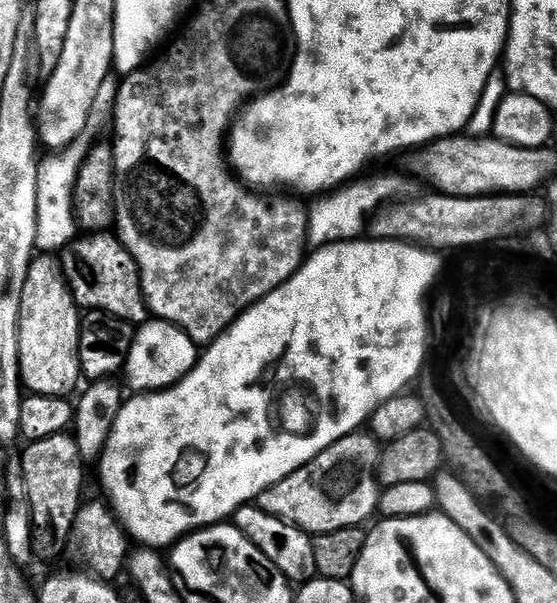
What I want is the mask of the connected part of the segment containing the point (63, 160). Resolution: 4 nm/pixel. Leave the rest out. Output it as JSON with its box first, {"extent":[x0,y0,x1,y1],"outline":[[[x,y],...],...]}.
{"extent":[35,74,119,252],"outline":[[[110,74],[105,78],[104,83],[100,85],[97,91],[93,106],[89,112],[89,118],[82,133],[73,139],[69,145],[59,151],[54,151],[47,158],[43,158],[38,166],[37,192],[36,192],[36,214],[37,214],[37,232],[35,236],[35,247],[41,252],[62,251],[76,239],[79,228],[75,217],[75,184],[79,178],[81,164],[87,158],[90,150],[93,149],[97,137],[105,128],[110,125],[114,117],[114,104],[116,94],[119,91],[118,77]]]}

